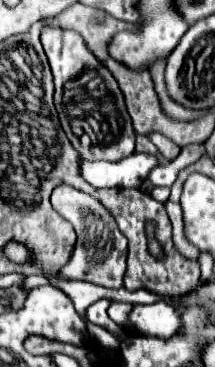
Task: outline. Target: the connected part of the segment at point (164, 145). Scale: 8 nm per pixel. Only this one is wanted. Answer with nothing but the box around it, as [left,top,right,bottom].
[148,133,180,161]

